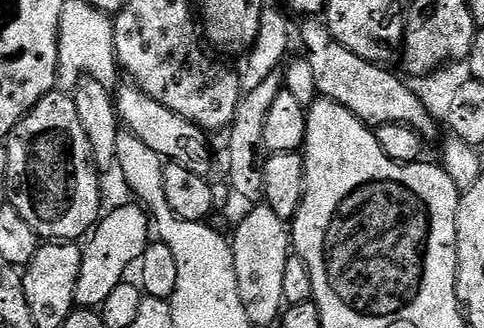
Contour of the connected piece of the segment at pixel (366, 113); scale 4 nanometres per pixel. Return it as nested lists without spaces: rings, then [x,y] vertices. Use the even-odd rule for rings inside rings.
[[[308,17],[301,23],[304,23],[300,27],[300,43],[304,46],[305,51],[303,51],[303,54],[307,58],[311,72],[314,73],[314,85],[317,92],[323,98],[334,101],[346,109],[350,109],[350,113],[354,113],[354,117],[358,117],[373,129],[382,125],[390,125],[391,123],[404,123],[407,127],[414,128],[422,137],[429,137],[428,135],[435,133],[436,127],[438,127],[437,120],[432,118],[418,97],[410,91],[407,82],[401,79],[400,83],[399,77],[394,72],[388,71],[392,69],[378,63],[371,63],[354,53],[350,53],[350,49],[346,49],[341,43],[337,43],[328,34],[325,24],[319,18]]]

